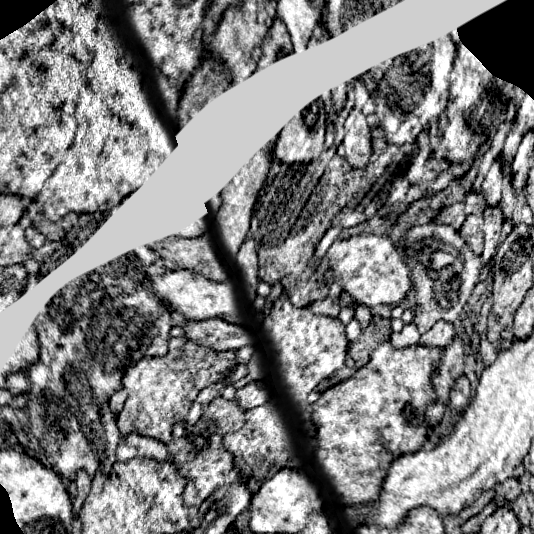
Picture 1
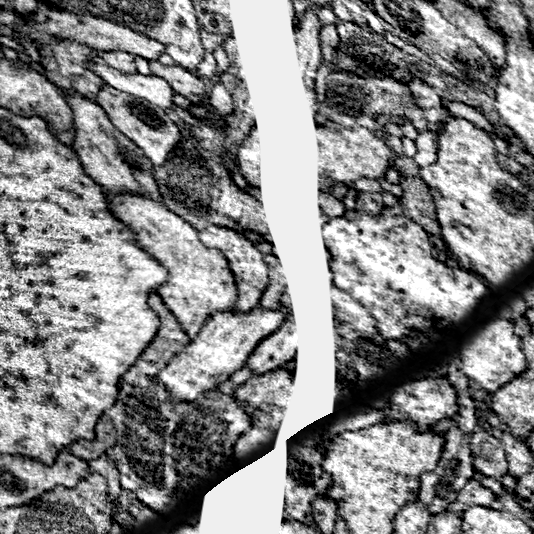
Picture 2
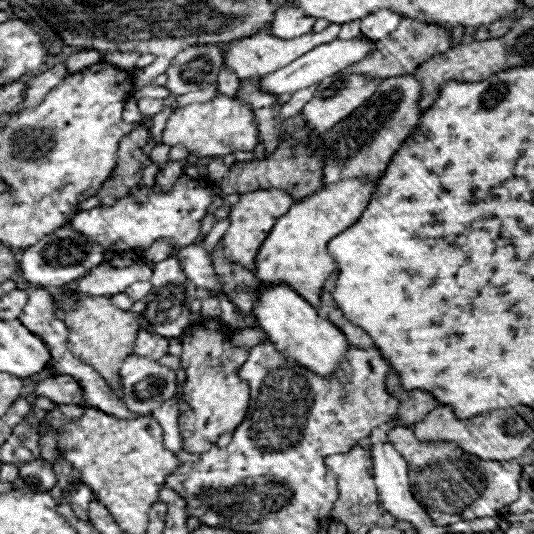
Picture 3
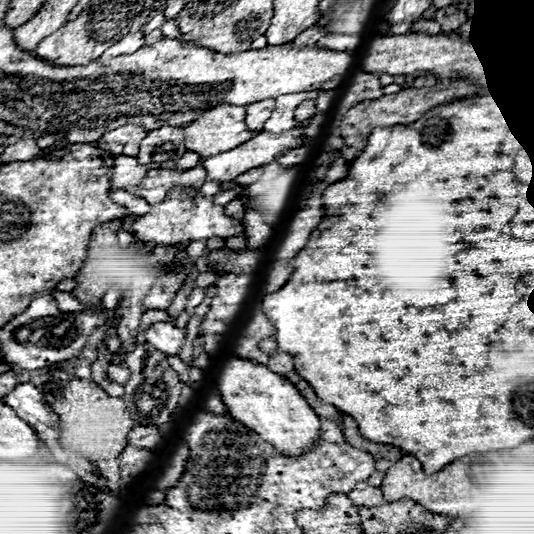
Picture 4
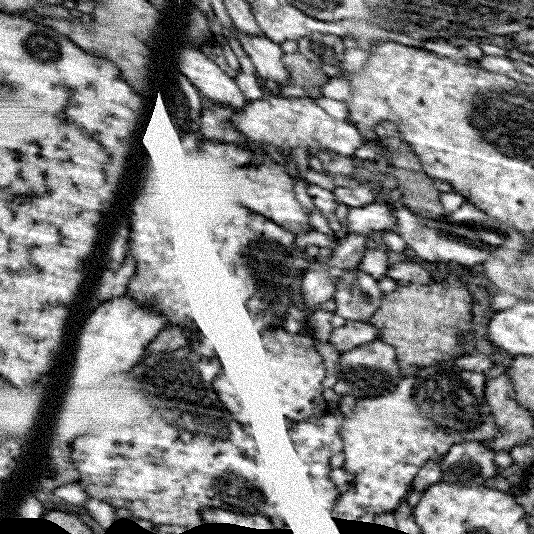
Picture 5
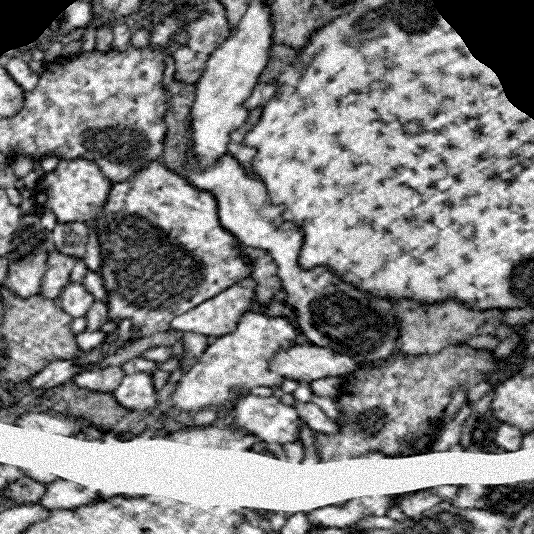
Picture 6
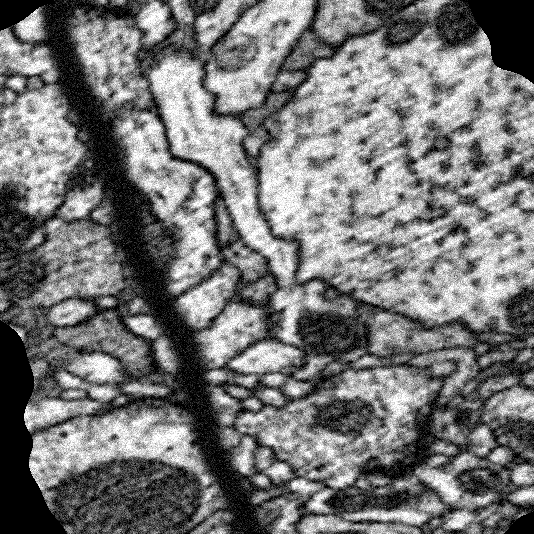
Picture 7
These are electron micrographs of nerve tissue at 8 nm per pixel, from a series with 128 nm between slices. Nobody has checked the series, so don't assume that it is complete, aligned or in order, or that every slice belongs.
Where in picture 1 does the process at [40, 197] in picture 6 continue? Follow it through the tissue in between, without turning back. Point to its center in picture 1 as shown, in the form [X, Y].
[162, 392]

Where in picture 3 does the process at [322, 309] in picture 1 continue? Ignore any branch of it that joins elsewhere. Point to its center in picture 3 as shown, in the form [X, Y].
[165, 178]

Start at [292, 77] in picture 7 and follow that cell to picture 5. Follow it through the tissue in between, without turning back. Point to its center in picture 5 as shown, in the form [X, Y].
[177, 446]

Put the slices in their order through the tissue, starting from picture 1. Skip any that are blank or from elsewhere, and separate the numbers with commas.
1, 2, 3, 4, 5, 6, 7

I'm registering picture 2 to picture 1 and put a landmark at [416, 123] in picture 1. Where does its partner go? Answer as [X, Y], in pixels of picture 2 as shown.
[173, 25]

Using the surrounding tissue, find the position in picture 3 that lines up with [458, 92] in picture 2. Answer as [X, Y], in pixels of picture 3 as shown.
[99, 43]

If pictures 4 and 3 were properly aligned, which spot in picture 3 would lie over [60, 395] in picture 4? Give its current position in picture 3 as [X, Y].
[60, 309]

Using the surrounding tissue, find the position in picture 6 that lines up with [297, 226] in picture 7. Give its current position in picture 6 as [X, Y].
[292, 230]

